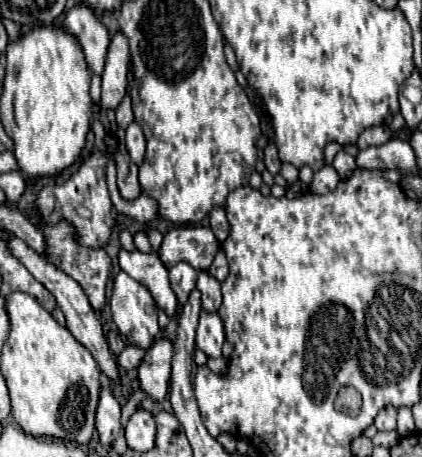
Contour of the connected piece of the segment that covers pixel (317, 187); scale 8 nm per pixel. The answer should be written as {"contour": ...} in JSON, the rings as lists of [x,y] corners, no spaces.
{"contour":[[[325,165],[321,171],[315,173],[313,181],[311,181],[311,193],[325,193],[325,191],[333,191],[333,187],[337,187],[339,183],[339,175],[331,165]]]}

